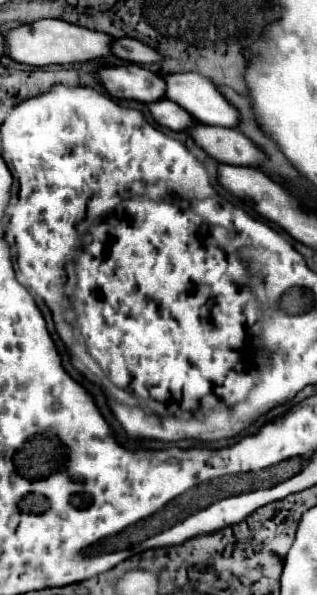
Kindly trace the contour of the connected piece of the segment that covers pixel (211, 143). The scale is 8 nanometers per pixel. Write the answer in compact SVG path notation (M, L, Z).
M194 124L186 134L212 158L222 164L250 166L264 160L264 154L238 130L208 124Z

